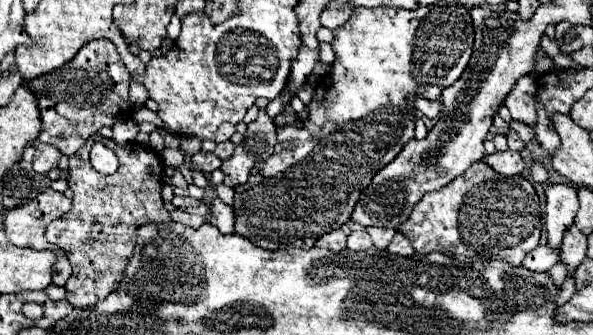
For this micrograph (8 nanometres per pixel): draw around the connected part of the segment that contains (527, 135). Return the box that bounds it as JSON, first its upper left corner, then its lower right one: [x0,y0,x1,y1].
[511,121,535,145]

